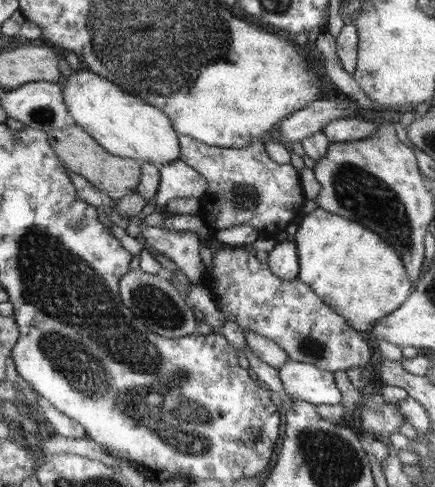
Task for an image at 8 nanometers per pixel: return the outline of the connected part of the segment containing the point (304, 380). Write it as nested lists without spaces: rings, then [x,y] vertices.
[[[289,359],[285,365],[278,367],[278,376],[288,395],[315,406],[341,404],[341,391],[335,385],[330,370]]]

